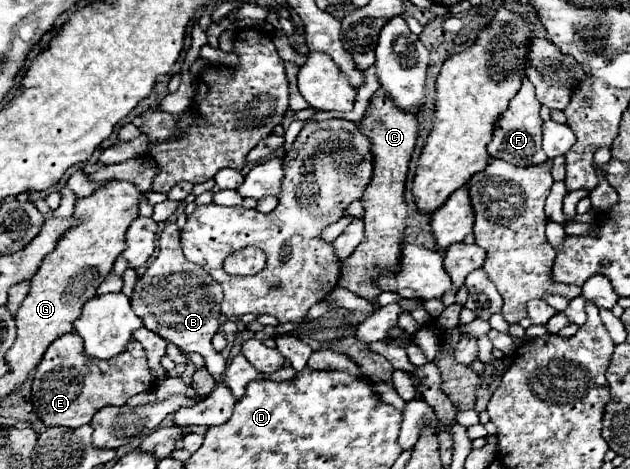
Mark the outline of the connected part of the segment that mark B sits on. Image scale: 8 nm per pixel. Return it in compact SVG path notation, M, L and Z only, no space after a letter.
M169 224L159 238L159 254L149 264L145 274L135 284L135 294L131 306L143 324L163 336L167 342L179 346L183 352L199 352L205 358L205 366L211 376L221 382L225 370L225 358L211 344L213 334L219 330L219 304L223 300L223 290L207 272L185 260L179 244L179 228Z

